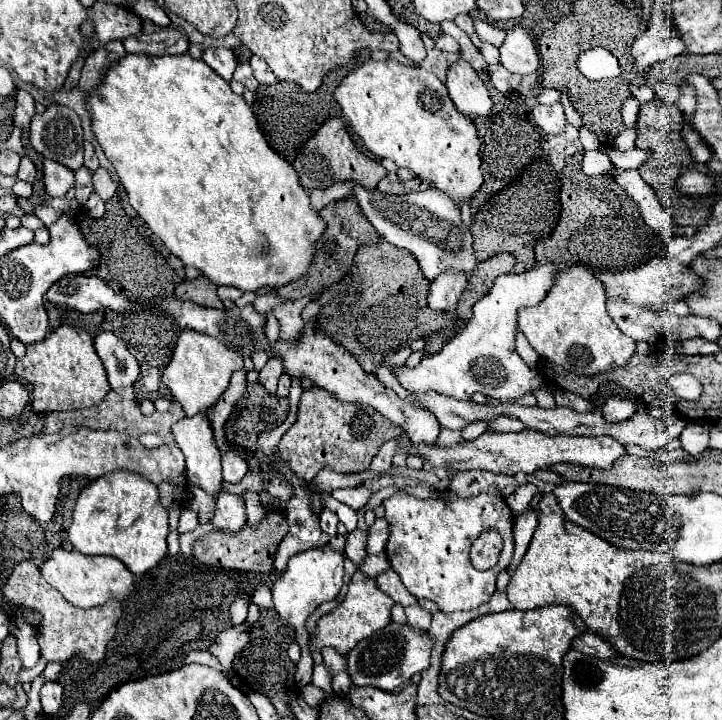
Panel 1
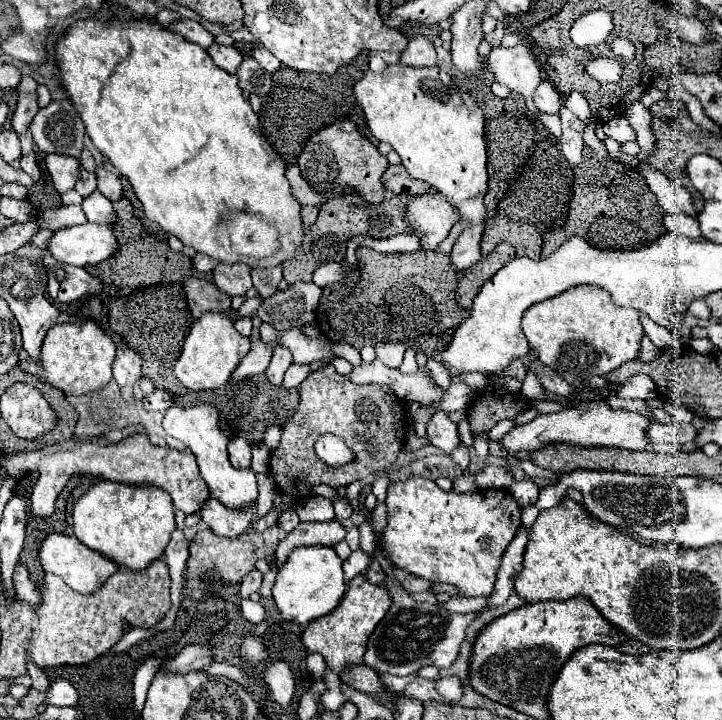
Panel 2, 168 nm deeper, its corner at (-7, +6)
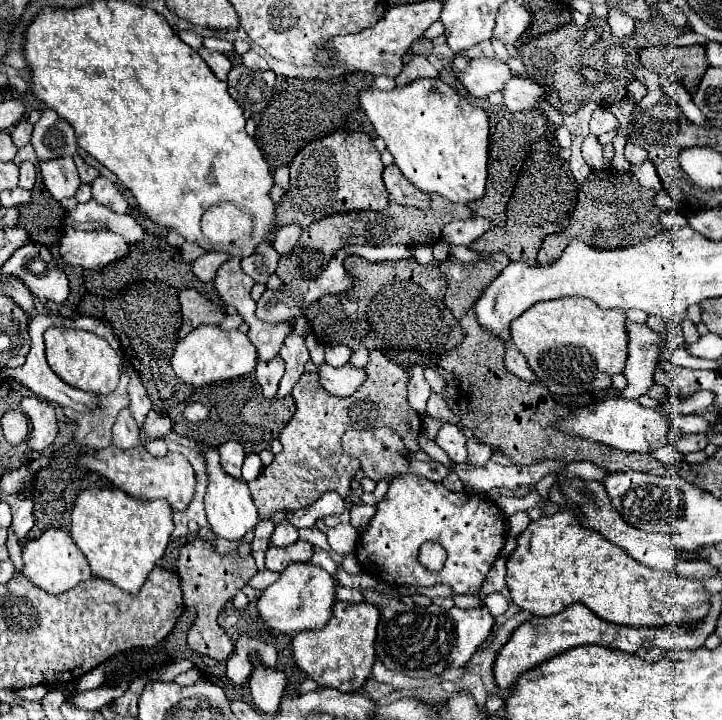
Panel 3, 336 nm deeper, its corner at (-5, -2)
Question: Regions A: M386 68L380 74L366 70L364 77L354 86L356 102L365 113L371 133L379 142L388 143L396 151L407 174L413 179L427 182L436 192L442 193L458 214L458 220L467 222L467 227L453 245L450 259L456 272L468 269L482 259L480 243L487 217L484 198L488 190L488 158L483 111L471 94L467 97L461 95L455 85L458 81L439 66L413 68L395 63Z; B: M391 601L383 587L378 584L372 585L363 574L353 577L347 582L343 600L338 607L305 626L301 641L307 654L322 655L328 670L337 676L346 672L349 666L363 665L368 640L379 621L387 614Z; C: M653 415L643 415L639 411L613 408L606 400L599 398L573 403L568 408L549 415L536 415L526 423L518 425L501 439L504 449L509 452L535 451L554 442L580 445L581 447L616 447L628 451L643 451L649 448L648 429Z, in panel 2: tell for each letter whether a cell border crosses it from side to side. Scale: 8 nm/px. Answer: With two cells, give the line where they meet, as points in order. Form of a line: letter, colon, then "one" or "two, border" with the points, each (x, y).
A: one
B: one
C: one

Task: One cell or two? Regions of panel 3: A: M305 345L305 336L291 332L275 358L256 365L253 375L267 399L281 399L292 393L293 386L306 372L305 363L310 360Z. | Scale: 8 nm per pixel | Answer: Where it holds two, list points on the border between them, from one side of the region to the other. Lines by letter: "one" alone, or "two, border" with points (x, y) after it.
A: two, border (278, 353), (283, 359), (284, 373), (278, 383), (276, 397)

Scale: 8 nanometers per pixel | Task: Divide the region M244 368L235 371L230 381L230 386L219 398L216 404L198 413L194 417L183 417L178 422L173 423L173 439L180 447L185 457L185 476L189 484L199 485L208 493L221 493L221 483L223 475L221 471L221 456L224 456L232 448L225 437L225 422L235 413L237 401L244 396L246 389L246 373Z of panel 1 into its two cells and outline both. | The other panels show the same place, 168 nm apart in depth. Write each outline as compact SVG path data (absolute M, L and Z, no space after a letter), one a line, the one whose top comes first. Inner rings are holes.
M244 368L235 371L230 381L230 386L219 398L216 404L207 409L207 419L210 420L212 432L215 435L215 442L220 456L224 456L232 448L225 437L225 422L235 413L237 401L244 396L246 389L246 373Z
M204 410L194 417L183 417L178 422L173 423L171 433L185 457L185 476L188 483L199 485L203 491L208 493L217 494L221 493L223 481L221 456L206 413L207 410Z

